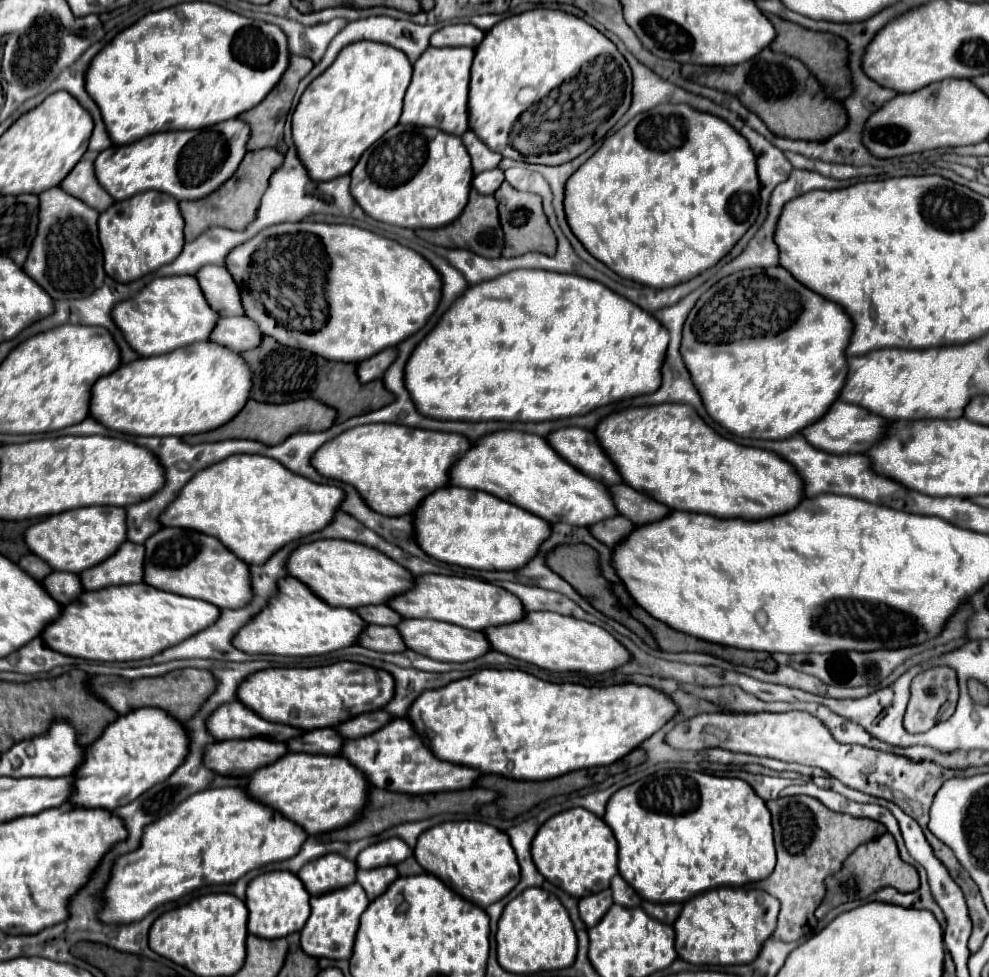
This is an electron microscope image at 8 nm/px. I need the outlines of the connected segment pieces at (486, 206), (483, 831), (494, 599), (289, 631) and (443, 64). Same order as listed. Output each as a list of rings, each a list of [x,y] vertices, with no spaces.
[[[476,190],[470,192],[468,206],[460,214],[458,220],[454,220],[452,224],[448,224],[444,228],[438,228],[438,230],[416,230],[416,234],[430,244],[462,246],[462,248],[468,248],[468,250],[472,250],[474,254],[480,254],[480,256],[502,256],[502,248],[504,248],[504,232],[500,228],[496,198],[494,196],[482,196]]]
[[[442,822],[420,834],[414,848],[414,858],[426,872],[436,874],[456,894],[462,894],[462,898],[468,898],[482,908],[498,902],[520,880],[520,866],[508,834],[486,822]]]
[[[442,574],[418,576],[418,586],[414,586],[410,594],[402,594],[402,598],[394,598],[390,606],[404,618],[432,618],[470,630],[486,630],[490,626],[512,624],[520,622],[526,616],[520,598],[510,594],[508,590],[476,578],[442,576]]]
[[[290,576],[282,582],[282,598],[270,602],[250,626],[244,626],[234,636],[234,646],[248,654],[278,654],[278,656],[320,656],[340,648],[360,644],[360,634],[366,622],[356,610],[334,608],[318,598],[304,582]]]
[[[430,46],[414,64],[414,76],[404,96],[404,112],[400,122],[414,126],[434,126],[448,134],[462,136],[468,130],[468,84],[472,48],[434,48]]]

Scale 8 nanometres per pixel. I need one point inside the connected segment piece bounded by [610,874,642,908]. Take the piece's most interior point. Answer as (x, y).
(624, 895)

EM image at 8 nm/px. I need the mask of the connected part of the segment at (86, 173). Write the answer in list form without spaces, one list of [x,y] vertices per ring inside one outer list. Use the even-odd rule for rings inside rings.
[[[80,160],[74,170],[62,180],[60,188],[64,188],[68,194],[80,198],[90,208],[104,212],[114,204],[114,198],[100,186],[100,182],[94,176],[94,164],[88,160]]]

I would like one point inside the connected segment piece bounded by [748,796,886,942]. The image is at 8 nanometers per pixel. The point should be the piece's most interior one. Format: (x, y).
(812, 842)

